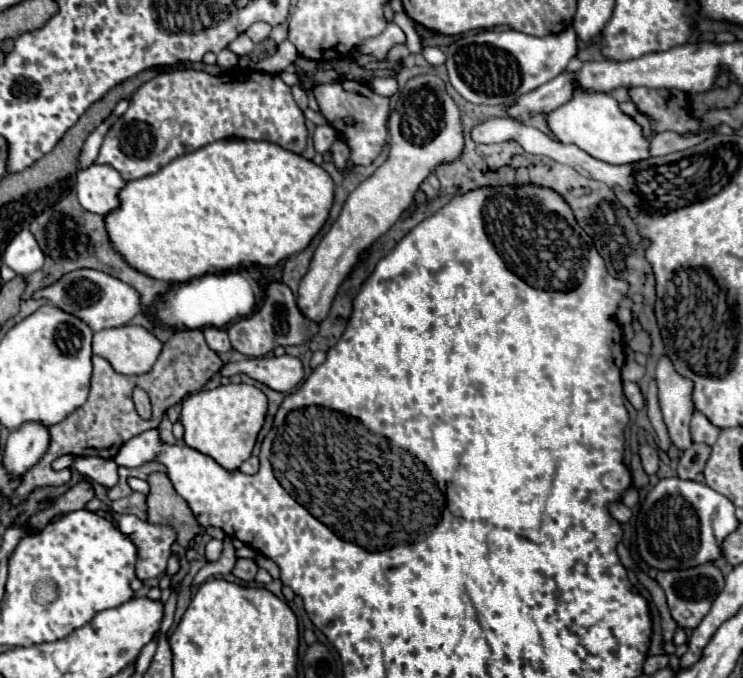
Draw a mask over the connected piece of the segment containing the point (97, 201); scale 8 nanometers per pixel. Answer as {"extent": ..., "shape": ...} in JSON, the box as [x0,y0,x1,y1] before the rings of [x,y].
{"extent":[76,164,126,216],"shape":[[[92,164],[88,170],[80,170],[76,182],[82,208],[100,216],[108,216],[120,206],[118,194],[124,186],[126,182],[118,172],[114,172],[114,168],[98,164]]]}

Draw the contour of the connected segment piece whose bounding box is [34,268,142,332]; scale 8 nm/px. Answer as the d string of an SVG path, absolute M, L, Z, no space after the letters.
M78 270L78 272L68 272L58 280L58 284L52 284L46 288L46 292L36 292L36 298L46 298L50 304L72 312L74 316L86 320L94 332L104 330L104 328L116 328L128 324L136 314L142 312L142 302L140 294L126 282L98 270Z

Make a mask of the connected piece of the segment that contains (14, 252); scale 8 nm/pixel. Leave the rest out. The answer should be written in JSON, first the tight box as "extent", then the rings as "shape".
{"extent":[4,230,44,276],"shape":[[[22,230],[12,238],[4,252],[4,264],[20,276],[28,276],[42,268],[44,254],[30,230]]]}

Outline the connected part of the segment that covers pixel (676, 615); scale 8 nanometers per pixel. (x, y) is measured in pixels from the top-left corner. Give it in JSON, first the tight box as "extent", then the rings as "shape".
{"extent":[656,564,724,630],"shape":[[[704,564],[702,568],[692,568],[686,572],[658,572],[656,580],[666,592],[672,620],[678,624],[678,628],[684,628],[684,630],[692,630],[702,622],[712,602],[716,600],[718,592],[722,592],[724,588],[724,576],[714,564]]]}

